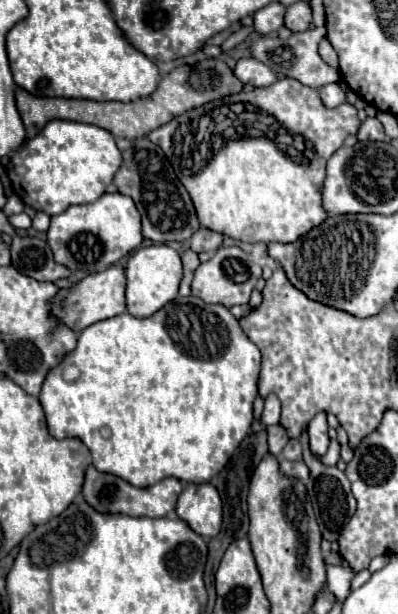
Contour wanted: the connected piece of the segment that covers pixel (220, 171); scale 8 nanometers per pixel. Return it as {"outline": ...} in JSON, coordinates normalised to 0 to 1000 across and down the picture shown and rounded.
{"outline":[[[701,127],[691,137],[681,137],[671,143],[631,143],[631,147],[616,143],[611,150],[560,156],[550,163],[520,166],[520,169],[510,169],[500,176],[485,176],[485,179],[475,179],[465,186],[450,186],[430,199],[379,212],[374,215],[374,228],[410,241],[410,248],[415,248],[420,261],[430,264],[445,290],[460,296],[465,309],[475,313],[485,332],[490,332],[490,345],[495,345],[500,365],[510,371],[525,371],[535,378],[565,381],[565,384],[606,391],[606,394],[661,394],[661,397],[676,397],[676,394],[741,394],[751,384],[771,381],[781,371],[802,368],[822,355],[822,342],[812,342],[812,296],[817,296],[822,261],[832,257],[832,251],[842,251],[842,244],[852,244],[862,238],[862,231],[867,231],[867,225],[877,218],[897,215],[902,202],[907,199],[897,192],[892,173],[857,169],[847,176],[817,176],[796,147],[786,147],[776,140],[761,140],[756,134],[746,134],[736,127]]]}

